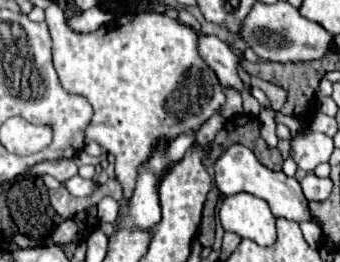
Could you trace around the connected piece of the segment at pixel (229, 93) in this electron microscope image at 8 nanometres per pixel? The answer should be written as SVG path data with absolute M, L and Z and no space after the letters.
M224 88L224 94L226 94L226 102L220 108L220 114L224 118L234 118L234 116L242 114L242 98L240 98L240 92L234 90L234 88Z

